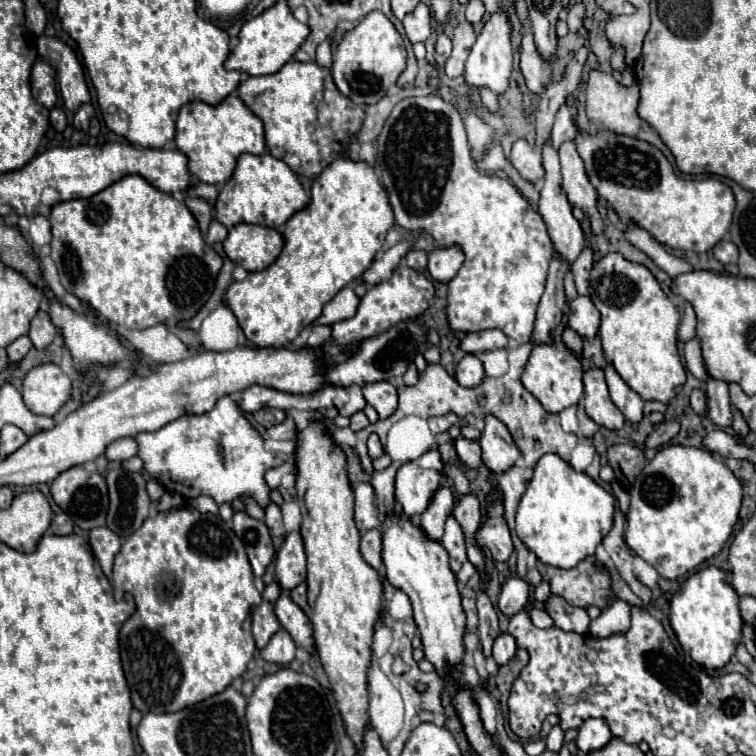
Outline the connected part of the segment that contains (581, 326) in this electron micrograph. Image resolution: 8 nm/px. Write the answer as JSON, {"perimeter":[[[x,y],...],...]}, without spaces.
{"perimeter":[[[577,295],[569,301],[569,327],[581,337],[595,337],[599,331],[599,311],[589,295]]]}

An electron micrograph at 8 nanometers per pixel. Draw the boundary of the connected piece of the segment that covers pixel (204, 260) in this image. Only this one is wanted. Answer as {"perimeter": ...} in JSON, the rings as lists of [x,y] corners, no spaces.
{"perimeter":[[[141,175],[123,177],[121,181],[113,183],[111,187],[103,189],[101,193],[97,193],[97,195],[93,195],[89,199],[63,201],[63,203],[53,205],[51,207],[51,215],[49,215],[49,223],[51,223],[51,233],[53,233],[51,257],[53,257],[55,265],[57,265],[57,271],[59,271],[59,277],[61,277],[61,285],[65,287],[65,291],[69,291],[75,297],[79,297],[81,301],[89,303],[109,323],[115,323],[115,325],[125,327],[125,329],[147,329],[147,327],[157,325],[157,323],[167,323],[169,319],[175,319],[177,323],[189,321],[205,305],[205,301],[209,299],[209,295],[211,295],[211,291],[215,287],[217,273],[219,273],[219,269],[223,265],[223,259],[213,251],[213,247],[209,247],[203,241],[203,235],[201,235],[201,231],[197,227],[197,221],[189,213],[189,209],[183,203],[179,203],[173,195],[161,193],[157,187],[149,185],[149,181],[145,181]]]}

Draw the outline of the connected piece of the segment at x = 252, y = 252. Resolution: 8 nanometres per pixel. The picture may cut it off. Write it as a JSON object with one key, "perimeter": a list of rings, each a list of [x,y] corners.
{"perimeter":[[[239,223],[229,229],[223,249],[227,257],[245,271],[261,271],[281,253],[283,237],[269,227]]]}

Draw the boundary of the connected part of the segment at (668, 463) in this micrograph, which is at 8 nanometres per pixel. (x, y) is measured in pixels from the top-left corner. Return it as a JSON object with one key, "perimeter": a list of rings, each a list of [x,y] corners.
{"perimeter":[[[683,445],[663,447],[645,465],[645,469],[641,471],[631,489],[625,543],[635,551],[635,555],[653,565],[661,577],[679,579],[723,549],[729,535],[733,533],[733,527],[737,525],[741,499],[743,499],[741,483],[721,459],[713,457],[711,453],[699,447],[683,447]]]}

